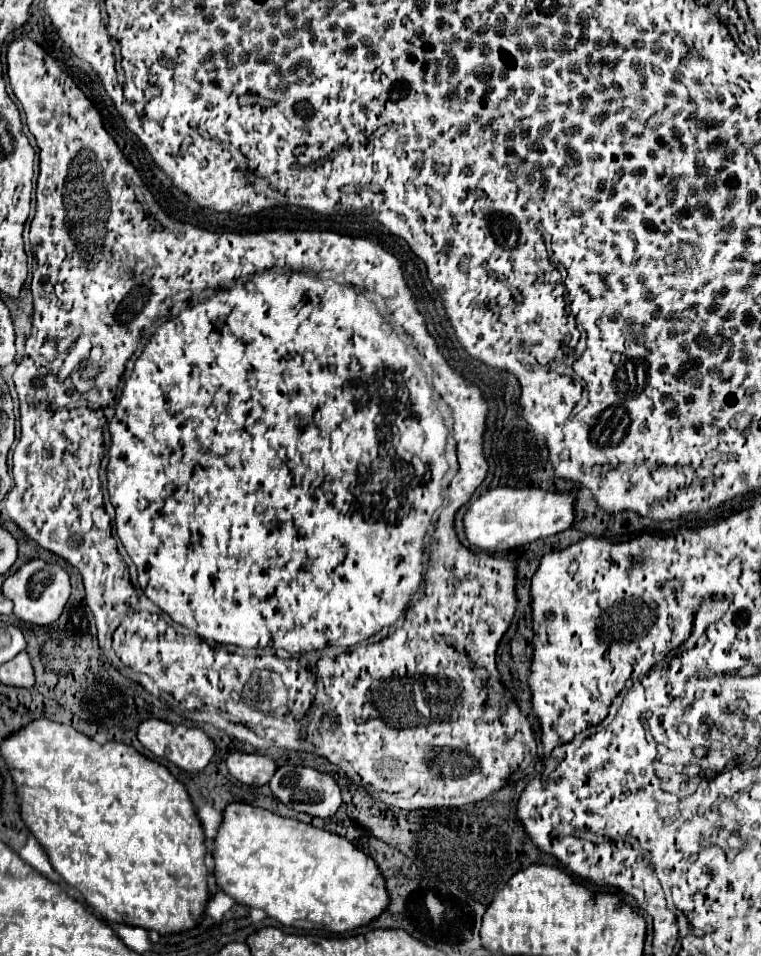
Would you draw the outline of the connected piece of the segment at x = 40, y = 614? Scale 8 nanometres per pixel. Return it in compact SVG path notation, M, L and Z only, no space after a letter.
M31 560L23 564L15 574L11 574L3 582L1 590L15 604L13 614L19 620L37 624L37 626L49 626L57 622L59 616L63 614L63 608L71 594L71 580L69 580L69 574L61 566L45 562L45 560Z

